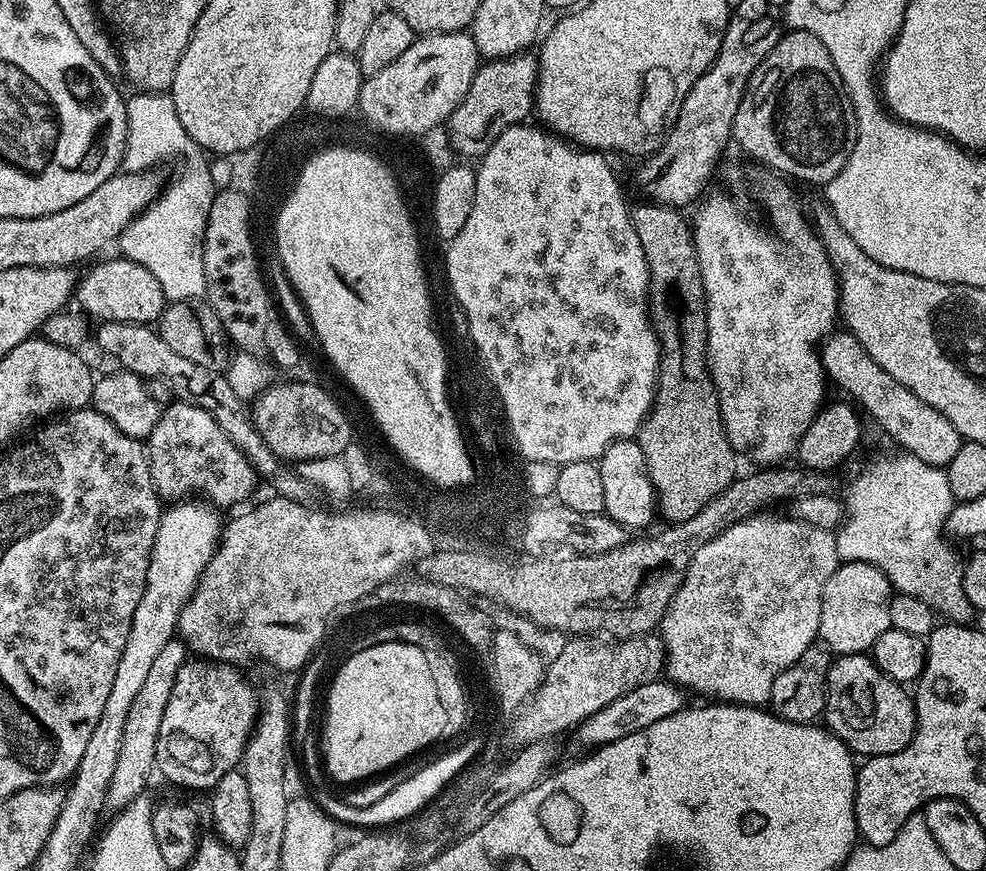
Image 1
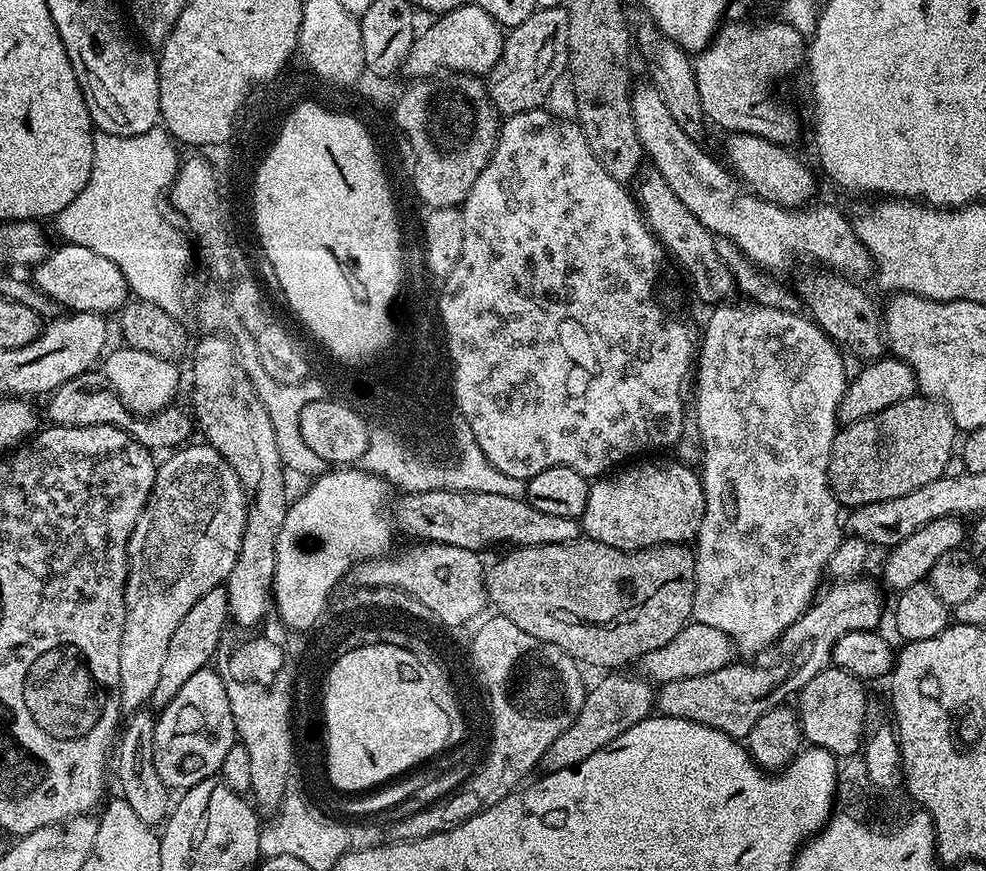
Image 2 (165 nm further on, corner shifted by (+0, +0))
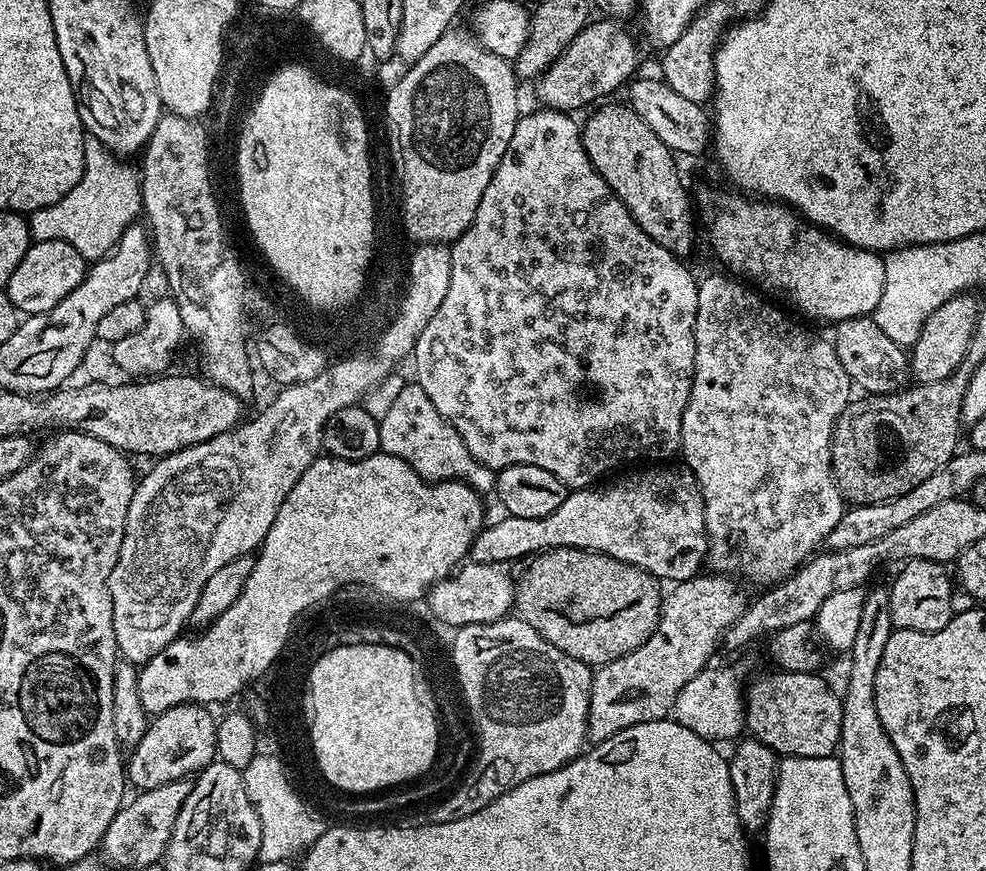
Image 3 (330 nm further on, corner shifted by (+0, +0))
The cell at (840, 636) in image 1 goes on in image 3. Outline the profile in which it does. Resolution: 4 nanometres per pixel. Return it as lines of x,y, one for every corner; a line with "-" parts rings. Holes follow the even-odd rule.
744,660
730,665
729,668
704,668
694,678
690,678
690,682
682,686
682,690
678,690
678,698
670,713
671,719
686,726
686,730
694,730
694,734
698,734
703,740
735,741
741,735
739,732
743,733
746,728
747,676
748,664

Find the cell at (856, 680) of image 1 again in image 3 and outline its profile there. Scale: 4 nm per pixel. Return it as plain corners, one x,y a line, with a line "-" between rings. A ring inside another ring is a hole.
775,670
769,676
753,679
746,688
746,728
755,739
770,746
781,757
801,756
802,758
822,758
831,756
839,749
842,734
841,693
836,692
823,680
823,675
815,672
785,672

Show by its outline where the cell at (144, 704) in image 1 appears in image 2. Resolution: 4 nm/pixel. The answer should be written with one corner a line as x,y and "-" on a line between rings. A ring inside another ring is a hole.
221,586
202,594
186,618
178,622
174,635
170,637
170,647
166,650
166,658
162,662
162,671
158,678
158,686
154,686
154,694
150,701
151,707
156,710
163,710
168,703
182,690
182,686
198,670
209,667
216,659
218,642
222,638
222,630
228,621
228,589

